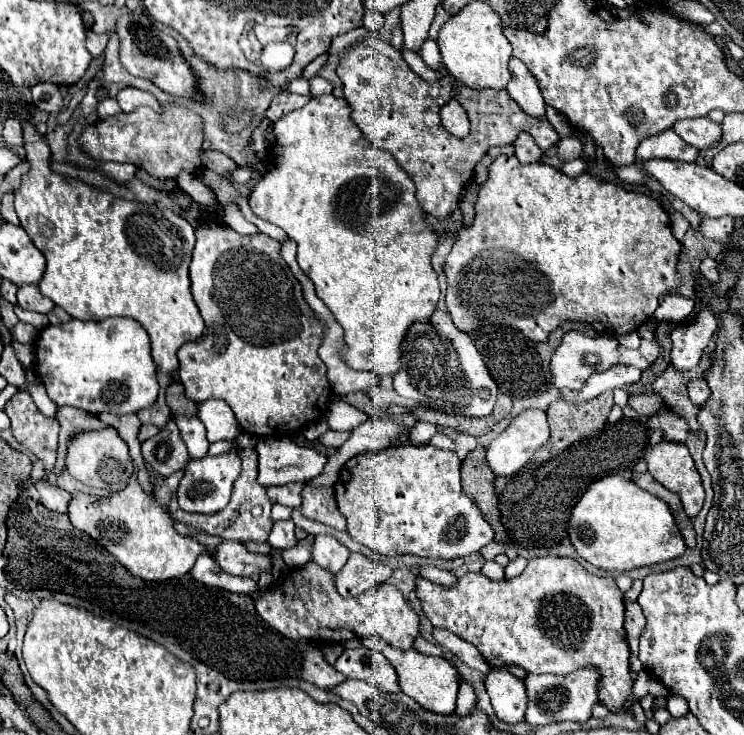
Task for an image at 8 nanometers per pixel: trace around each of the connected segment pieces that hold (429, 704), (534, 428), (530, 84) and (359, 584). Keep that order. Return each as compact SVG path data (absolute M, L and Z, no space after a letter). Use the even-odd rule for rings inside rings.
M378 634L368 636L368 638L360 638L360 642L372 650L382 652L390 660L390 664L394 666L394 670L398 674L400 690L406 696L410 696L414 702L418 702L422 708L436 712L436 714L452 714L454 712L456 694L458 694L458 672L456 672L456 668L452 668L448 664L448 660L438 658L438 656L426 656L426 654L416 652L416 650L392 648Z
M524 410L496 440L490 442L486 452L490 470L496 476L516 474L532 458L532 454L546 444L548 436L546 412Z
M510 58L510 72L512 72L512 80L506 86L510 98L518 102L518 106L526 114L536 118L544 116L546 104L536 84L536 78L528 72L528 68L524 68L524 64L520 64L520 60L514 60L514 58Z
M350 554L346 566L334 576L334 586L340 596L358 596L372 586L386 582L394 570L386 564L376 564L364 554Z

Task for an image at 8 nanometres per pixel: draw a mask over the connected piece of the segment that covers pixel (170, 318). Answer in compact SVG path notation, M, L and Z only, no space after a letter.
M30 120L22 122L22 134L32 170L22 178L14 206L20 226L46 258L40 292L72 318L134 318L150 336L156 368L174 372L178 348L204 332L188 278L194 228L168 208L114 198L106 190L54 174L48 160L50 148Z

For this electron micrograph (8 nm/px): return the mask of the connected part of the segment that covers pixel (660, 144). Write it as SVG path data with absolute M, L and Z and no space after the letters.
M664 130L658 136L648 136L640 140L636 148L636 156L640 160L670 158L670 160L682 160L682 162L696 162L698 150L686 144L674 130Z

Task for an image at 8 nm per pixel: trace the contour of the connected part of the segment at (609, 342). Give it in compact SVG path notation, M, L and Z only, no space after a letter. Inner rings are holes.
M568 332L562 340L562 344L554 350L550 370L552 370L552 386L556 388L568 388L568 390L582 390L586 386L586 380L592 374L604 372L610 366L618 364L618 340L612 336L598 336L590 338L580 332Z

